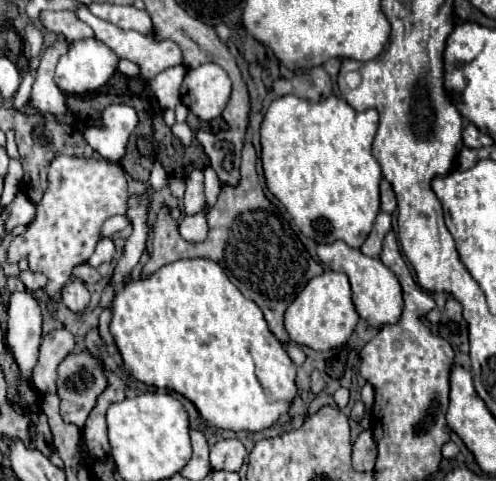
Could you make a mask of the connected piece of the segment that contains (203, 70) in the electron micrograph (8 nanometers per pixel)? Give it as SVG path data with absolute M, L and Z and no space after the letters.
M205 63L185 73L181 97L187 109L201 121L221 117L231 95L229 75L215 63Z

